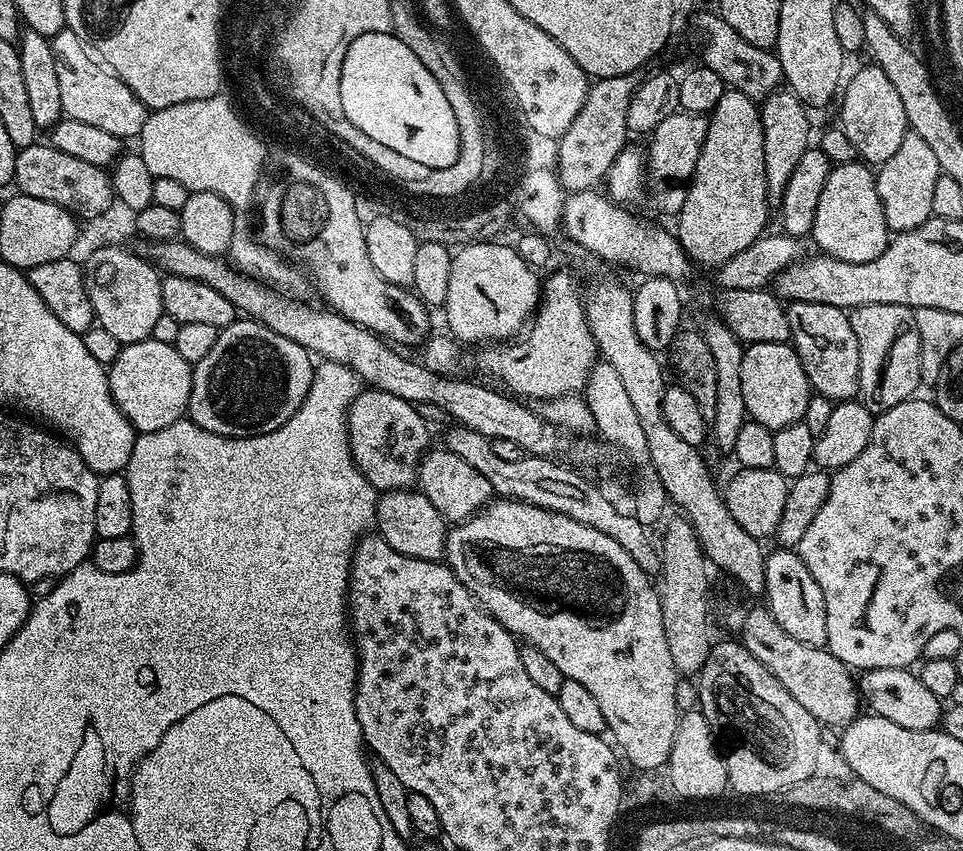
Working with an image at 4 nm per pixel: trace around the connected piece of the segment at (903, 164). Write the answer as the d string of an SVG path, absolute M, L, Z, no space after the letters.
M910 130L906 138L902 138L902 146L898 146L898 150L890 158L886 158L886 162L879 165L875 173L878 198L893 233L914 230L933 216L934 182L938 182L941 174L934 149Z

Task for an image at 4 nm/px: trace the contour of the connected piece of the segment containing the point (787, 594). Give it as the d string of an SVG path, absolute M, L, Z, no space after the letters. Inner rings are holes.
M776 550L767 553L766 586L763 599L772 612L772 617L790 634L798 638L798 642L806 642L806 646L825 647L828 643L826 634L826 602L822 598L822 590L818 590L818 582L814 582L814 574L806 570L806 562L802 562L799 551Z

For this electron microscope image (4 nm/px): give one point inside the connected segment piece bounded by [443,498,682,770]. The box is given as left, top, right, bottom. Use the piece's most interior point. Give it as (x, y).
(571, 591)

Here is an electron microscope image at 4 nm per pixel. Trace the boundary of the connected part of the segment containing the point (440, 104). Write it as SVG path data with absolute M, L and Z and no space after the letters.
M392 32L362 33L348 47L340 71L338 108L352 116L356 112L355 131L369 132L384 150L402 150L406 158L421 159L434 166L450 167L459 150L458 122L442 86L431 68L418 62L416 52L406 46Z

